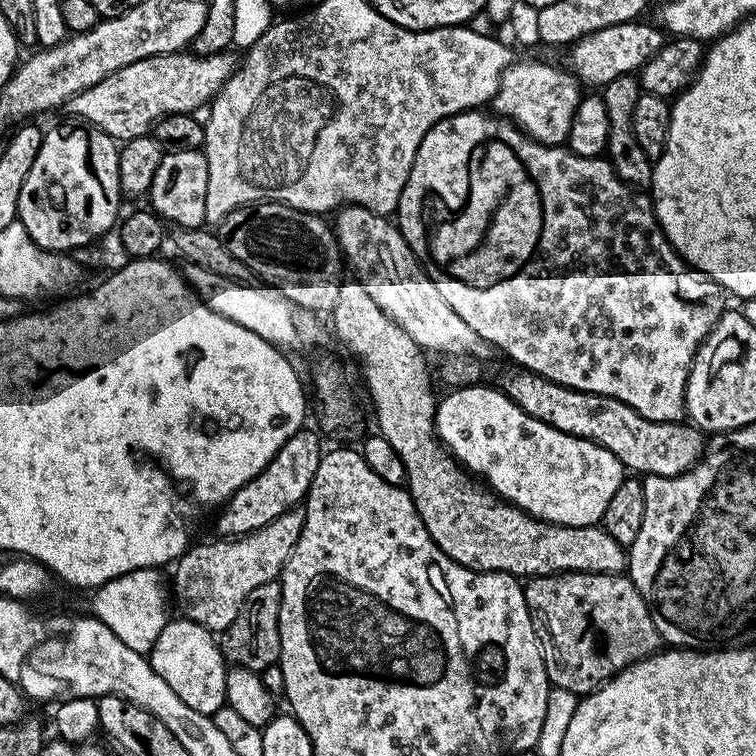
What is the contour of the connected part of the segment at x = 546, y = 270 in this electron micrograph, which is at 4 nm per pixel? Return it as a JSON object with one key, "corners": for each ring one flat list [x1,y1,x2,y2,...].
{"corners":[[469,110,460,112,457,116,448,116,444,120,440,120,426,134,426,138,422,138,422,142,418,146,418,154,414,158,414,166,410,170,410,178,406,182,406,186,400,195,400,206,398,209,398,227,400,233,406,238,406,242,410,246,410,250,422,250,426,246,426,254,422,252,422,262,427,261,435,270,442,270,440,260,434,252,434,226,436,220,418,220,418,212,420,212,420,202,424,198,424,194,428,190,435,190,438,194,445,190,462,190,462,178,464,178,464,162,466,156,470,154,472,146,476,140,482,140,486,136,500,136,504,140,508,140,516,152,522,156,522,160,526,162,527,179,534,186,536,196,538,196,538,206,540,206,540,228,538,228,538,236,536,242,530,250,530,254,526,258,522,258,522,268,524,272,510,284,502,284,496,286,492,290,480,292,474,288,464,288,462,284,456,284,452,280,443,280,439,284,442,290,442,298,446,298,446,303,450,305,450,310,454,310,454,314,458,314,458,318,462,318,462,322,466,322,466,326,470,326,470,330,474,330,480,337,488,341,493,349,501,348,510,359,516,363,521,369,536,372,540,376,546,377,548,380,558,382,567,388,574,390,582,390,583,392,593,392,594,394,602,394,610,398,618,398,618,402,626,402,626,406,630,406,638,414,642,414,642,418,653,420,654,422,662,422,663,424,675,424,685,419,686,413,684,403,686,402,686,382,688,375,692,369,692,363,696,357,696,352,700,349,700,344,710,333,712,327,720,320,720,315,726,311,726,293,724,287,718,282,714,282,714,278,710,278,702,270,692,268,684,259,672,249,672,243,666,238,666,234,660,228,660,223,656,217,656,208,652,205,651,195,647,191,639,188,633,188,631,184,627,184,619,174,612,168,612,163,606,158,598,156,579,156,573,152,569,152,564,146,549,146,540,144,537,140,531,140,529,136,510,120,505,120,495,114,487,116,484,110]]}

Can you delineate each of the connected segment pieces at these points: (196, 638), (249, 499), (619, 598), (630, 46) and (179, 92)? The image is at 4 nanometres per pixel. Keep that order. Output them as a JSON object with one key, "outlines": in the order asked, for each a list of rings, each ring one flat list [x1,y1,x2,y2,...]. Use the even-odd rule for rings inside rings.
{"outlines":[[[183,618,169,619,168,624,159,634,150,653,152,668,162,674,170,690,190,706,190,710,198,710,202,714,215,717,219,708,225,707,226,697,226,661,220,651,217,637,198,626,193,620]],[[314,430,295,432,288,441,274,454,274,458,246,486,238,489,223,505,216,528,221,537,235,538,245,536,270,522,274,522,291,508,297,507,307,497,310,486,316,477,318,462,322,455,320,448,321,433],[224,512,224,513,223,513]],[[560,572,556,576,533,576,524,584,524,597,528,613,538,618,549,685,577,694,595,692,624,668,661,651,660,631,654,626,652,611,627,575]],[[629,22,626,24,611,24,605,28,599,28,583,36,575,44,571,45,572,64,570,71,581,85,596,84,603,86,606,82,619,76,631,76,639,73,640,68,666,42,666,36,655,23,640,24,641,22]],[[181,50,167,52,161,56,142,58,138,62,130,62,130,66,122,66,122,70,102,78,102,82,82,90,77,96,72,96,66,105,66,112,69,112,67,115,98,126,117,142,147,136,153,131,156,121,162,117,173,116,176,112,195,113,196,108,202,107,201,109,203,109,209,101,215,98,220,92,220,88,238,67,237,57,234,58,232,55,231,51,227,51,213,56,198,56,191,51]]]}

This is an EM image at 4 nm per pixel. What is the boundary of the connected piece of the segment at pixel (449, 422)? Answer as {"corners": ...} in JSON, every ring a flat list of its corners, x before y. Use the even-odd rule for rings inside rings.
{"corners":[[479,382,457,387,445,400,443,397,437,403,436,435,452,456,473,477,482,478,483,483,499,499,515,504,538,520,549,520,552,524,599,525,603,521,606,506,610,506,610,498,614,498,614,490,618,490,626,478,624,465,614,458,614,454,610,454,610,450,589,440,562,434,562,430,554,430,554,426,546,422,538,422,538,418,523,412,499,387,487,388]]}

